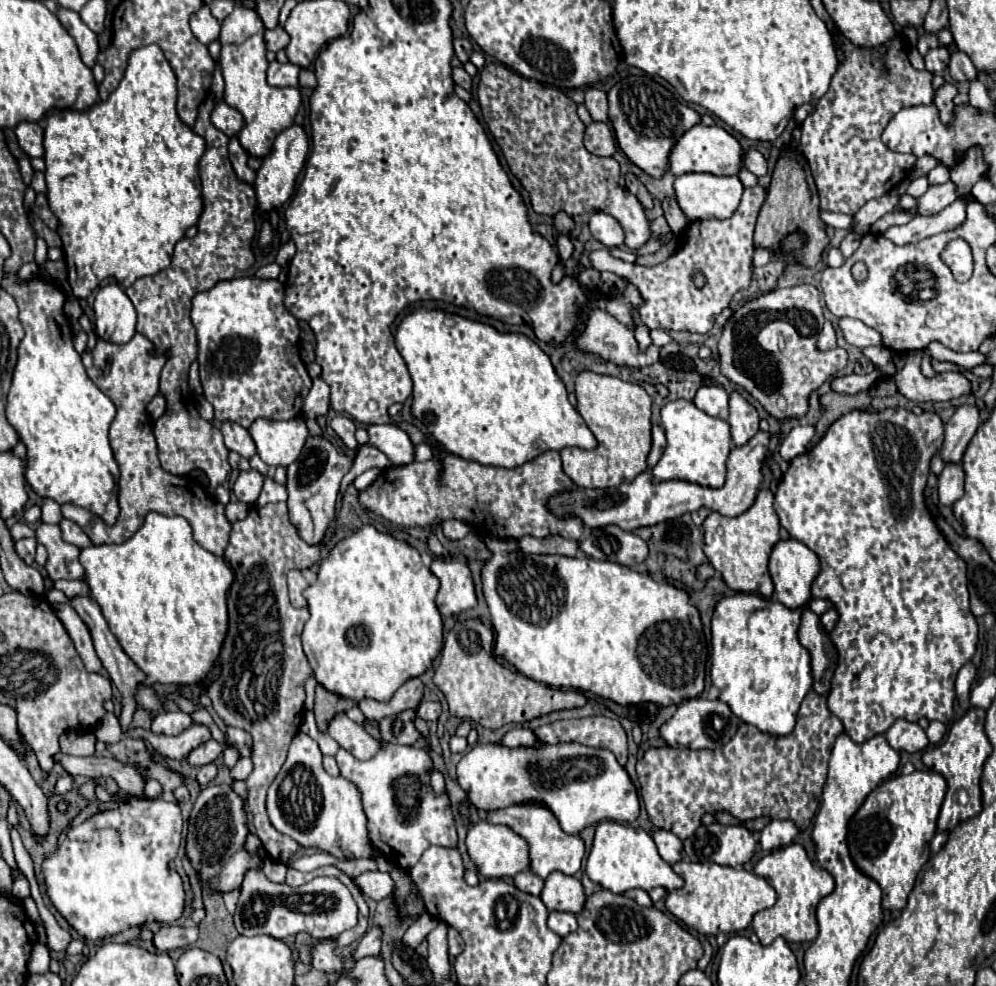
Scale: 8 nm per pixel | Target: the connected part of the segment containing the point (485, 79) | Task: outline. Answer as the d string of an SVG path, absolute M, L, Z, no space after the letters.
M486 64L478 72L478 102L484 114L484 120L494 134L496 142L500 144L504 158L512 170L512 174L522 182L522 186L528 190L532 198L532 208L538 214L556 216L558 212L566 212L568 216L580 216L580 214L592 214L592 212L606 212L614 216L622 230L624 230L624 244L630 250L638 250L646 244L650 238L650 224L646 220L644 208L638 202L634 194L630 194L626 188L620 188L620 164L614 158L602 158L594 156L584 148L584 130L586 126L576 114L576 102L570 100L562 90L556 90L554 86L544 86L536 80L528 80L512 70L508 70L502 64Z

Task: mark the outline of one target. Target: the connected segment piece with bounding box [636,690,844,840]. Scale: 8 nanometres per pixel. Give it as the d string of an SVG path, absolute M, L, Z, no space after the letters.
M810 690L800 706L796 728L788 736L772 736L760 732L756 726L740 724L736 736L720 750L676 750L670 746L650 748L636 764L640 796L646 804L648 818L656 828L668 830L680 840L686 840L696 832L706 812L714 814L720 810L726 810L740 820L760 818L764 812L768 812L770 818L792 820L804 830L818 812L820 794L828 776L828 758L836 738L842 732L842 722L826 708L826 696Z

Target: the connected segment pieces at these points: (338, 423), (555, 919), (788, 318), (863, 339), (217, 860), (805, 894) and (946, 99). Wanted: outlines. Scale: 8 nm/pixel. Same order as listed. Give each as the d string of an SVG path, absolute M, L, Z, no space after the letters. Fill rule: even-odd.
M336 416L336 418L332 418L330 426L332 426L332 430L342 438L342 442L352 450L352 434L354 434L354 430L356 430L354 422L352 422L350 418L346 418L346 416Z
M550 912L548 914L548 928L554 930L558 936L564 936L576 930L576 916L570 912Z
M798 284L792 288L772 290L768 294L762 294L754 298L752 302L746 302L738 308L738 314L732 314L728 322L724 324L724 334L718 340L718 352L720 352L720 370L722 374L732 380L734 384L748 390L766 410L768 414L776 418L800 418L808 410L808 396L812 390L816 390L820 384L824 384L828 378L832 378L838 370L846 366L846 350L832 348L832 350L820 350L816 346L820 326L824 324L824 308L822 308L822 294L812 284ZM780 400L786 402L786 406L780 404Z
M840 318L840 326L842 326L842 332L844 332L844 338L848 344L854 344L858 348L866 348L866 346L884 346L884 340L882 336L866 326L864 322L860 320L854 320L854 318Z
M208 786L200 792L194 802L194 808L188 818L188 838L186 852L200 874L200 878L208 880L220 892L228 892L232 888L240 888L244 872L258 864L258 858L250 856L244 850L244 838L250 832L244 802L234 794L230 786Z
M790 844L786 848L778 848L766 854L754 866L754 874L766 878L778 894L776 904L768 910L758 912L752 920L752 928L760 938L760 944L768 946L778 936L786 938L788 942L812 942L818 936L816 906L824 896L828 896L834 890L834 878L830 876L830 872L812 864L806 856L806 850L800 844Z
M950 82L936 92L934 104L936 104L938 112L940 112L942 124L952 124L954 122L954 102L952 102L954 96L956 96L956 88Z

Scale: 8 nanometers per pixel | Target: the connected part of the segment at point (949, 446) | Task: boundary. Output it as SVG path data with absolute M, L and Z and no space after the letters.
M976 404L960 406L944 430L944 448L940 450L942 460L960 462L978 426L980 426L980 408Z

